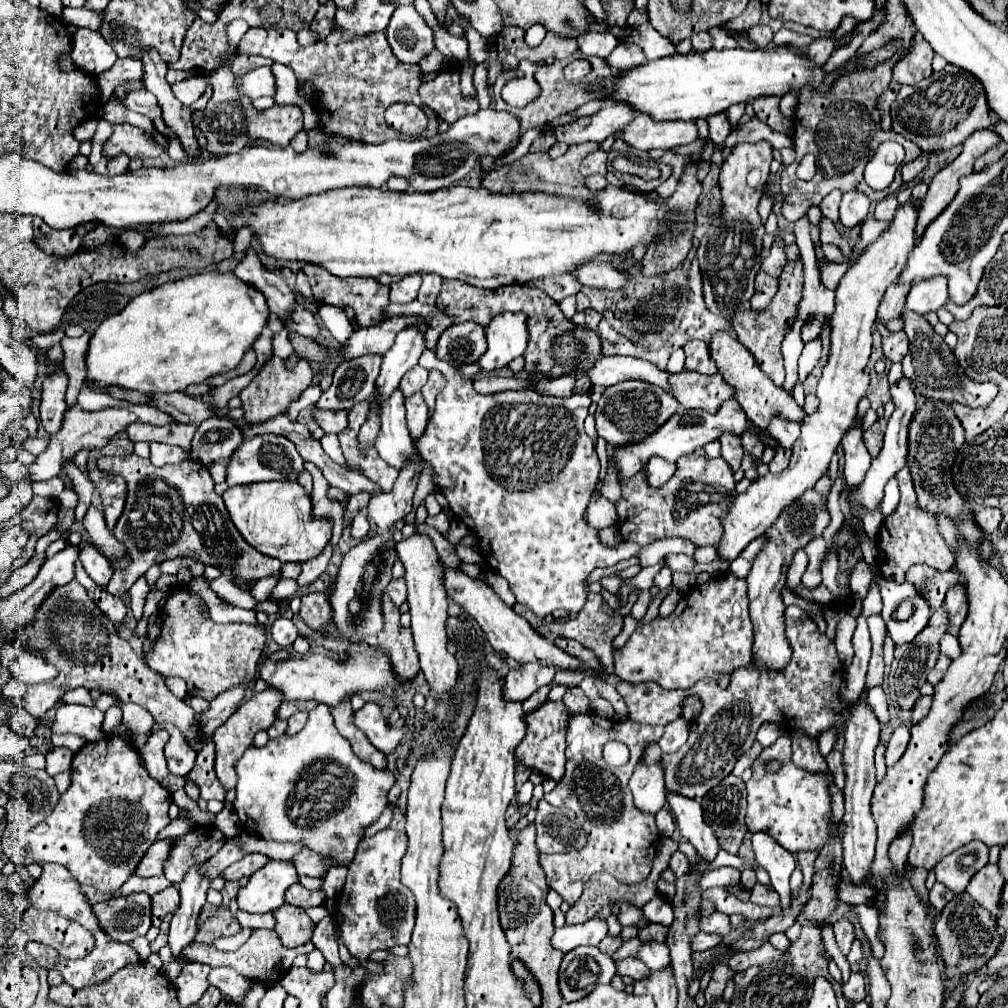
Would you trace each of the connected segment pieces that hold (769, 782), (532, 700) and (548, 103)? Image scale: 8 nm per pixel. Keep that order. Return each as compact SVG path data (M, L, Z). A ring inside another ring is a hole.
M789 734L777 738L769 748L763 748L761 756L753 762L753 776L747 782L747 814L745 822L749 832L767 832L779 846L795 854L797 850L821 848L829 840L829 812L831 796L827 786L833 782L831 774L809 774L793 764L792 745ZM777 760L781 768L777 774L759 774L765 772L765 764Z
M545 686L545 688L539 688L535 694L531 694L531 696L523 702L523 710L525 710L525 712L531 712L533 708L541 706L541 704L547 700L549 690L551 690L551 686Z
M577 50L575 54L571 54L571 56L565 58L565 60L555 60L551 66L539 68L539 70L535 72L535 80L541 84L541 96L539 96L539 100L535 100L535 102L531 102L531 104L527 104L527 106L523 106L523 108L511 108L511 106L509 106L507 102L503 102L503 98L501 98L501 88L503 88L503 84L509 82L509 80L513 80L513 78L519 78L521 74L519 74L517 70L515 70L515 72L511 70L511 72L499 74L499 76L497 76L497 82L493 84L495 108L497 108L497 110L507 110L507 112L515 114L515 116L519 118L519 122L521 122L521 130L525 132L525 130L531 128L531 126L545 126L549 120L553 120L553 118L557 118L557 116L563 116L563 114L569 114L571 110L579 108L581 104L596 99L598 96L595 92L591 94L585 94L585 92L583 92L583 88L585 88L587 82L578 84L568 83L568 80L564 77L563 68L565 68L569 62L573 62L575 58L583 58L583 54Z

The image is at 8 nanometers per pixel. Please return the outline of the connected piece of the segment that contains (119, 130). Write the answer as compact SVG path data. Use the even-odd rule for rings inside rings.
M119 124L115 126L111 138L103 146L105 158L115 158L117 154L127 154L129 158L155 158L161 156L167 150L167 138L159 132L143 132L137 126L131 124Z

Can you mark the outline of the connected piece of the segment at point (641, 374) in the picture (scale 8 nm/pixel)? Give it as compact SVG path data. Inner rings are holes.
M601 356L593 364L593 370L589 370L587 374L591 384L599 384L605 388L625 380L643 380L669 390L667 376L667 370L659 370L655 364L631 356Z

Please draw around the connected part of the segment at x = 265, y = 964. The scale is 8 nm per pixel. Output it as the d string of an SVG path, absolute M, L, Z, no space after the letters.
M253 930L253 934L249 936L249 940L235 952L221 952L209 944L197 944L197 942L191 942L189 946L185 946L183 954L187 958L191 958L193 962L201 962L201 964L207 964L211 968L217 968L217 966L231 966L235 968L241 976L249 978L249 980L257 980L257 982L277 982L293 964L293 958L297 954L309 954L313 950L313 942L307 942L299 948L285 948L281 946L281 940L275 936L273 930Z

